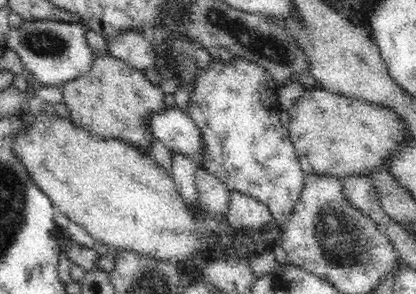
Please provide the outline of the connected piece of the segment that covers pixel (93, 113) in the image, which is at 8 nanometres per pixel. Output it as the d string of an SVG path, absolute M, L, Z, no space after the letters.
M96 54L93 68L86 75L77 77L75 80L69 81L63 87L63 98L61 101L67 107L70 120L81 128L86 128L90 132L90 136L98 136L102 140L120 140L126 142L130 147L134 147L142 155L152 156L152 141L154 137L152 125L152 117L166 111L170 106L164 103L164 91L158 85L152 85L140 70L128 65L125 61L115 58L114 56L103 56Z

